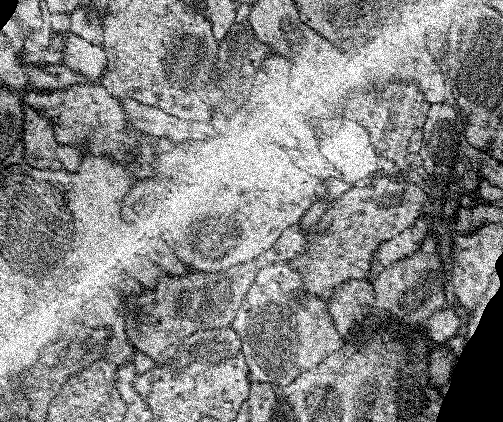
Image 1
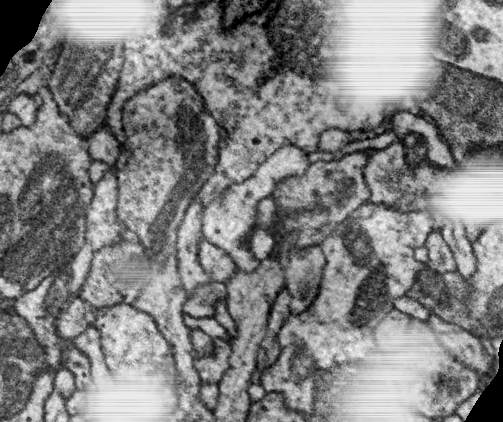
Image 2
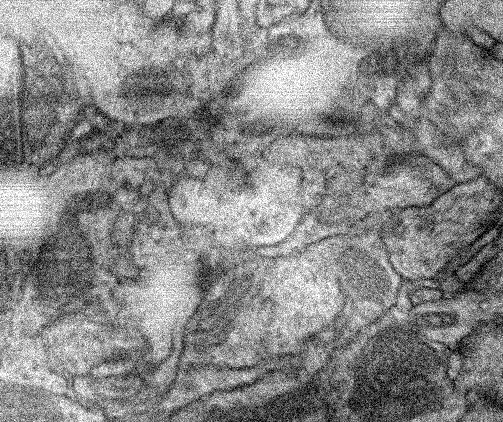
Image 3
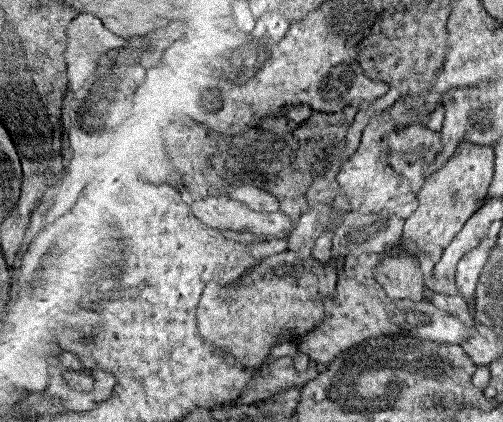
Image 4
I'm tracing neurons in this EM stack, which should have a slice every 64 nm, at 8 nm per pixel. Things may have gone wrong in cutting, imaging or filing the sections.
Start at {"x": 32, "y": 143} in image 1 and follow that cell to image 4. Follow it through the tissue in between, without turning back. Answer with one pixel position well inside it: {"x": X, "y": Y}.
{"x": 277, "y": 26}

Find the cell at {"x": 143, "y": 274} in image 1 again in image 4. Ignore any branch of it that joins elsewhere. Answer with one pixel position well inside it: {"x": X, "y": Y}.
{"x": 342, "y": 206}

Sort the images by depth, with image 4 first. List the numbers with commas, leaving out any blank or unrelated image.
4, 2, 3, 1

